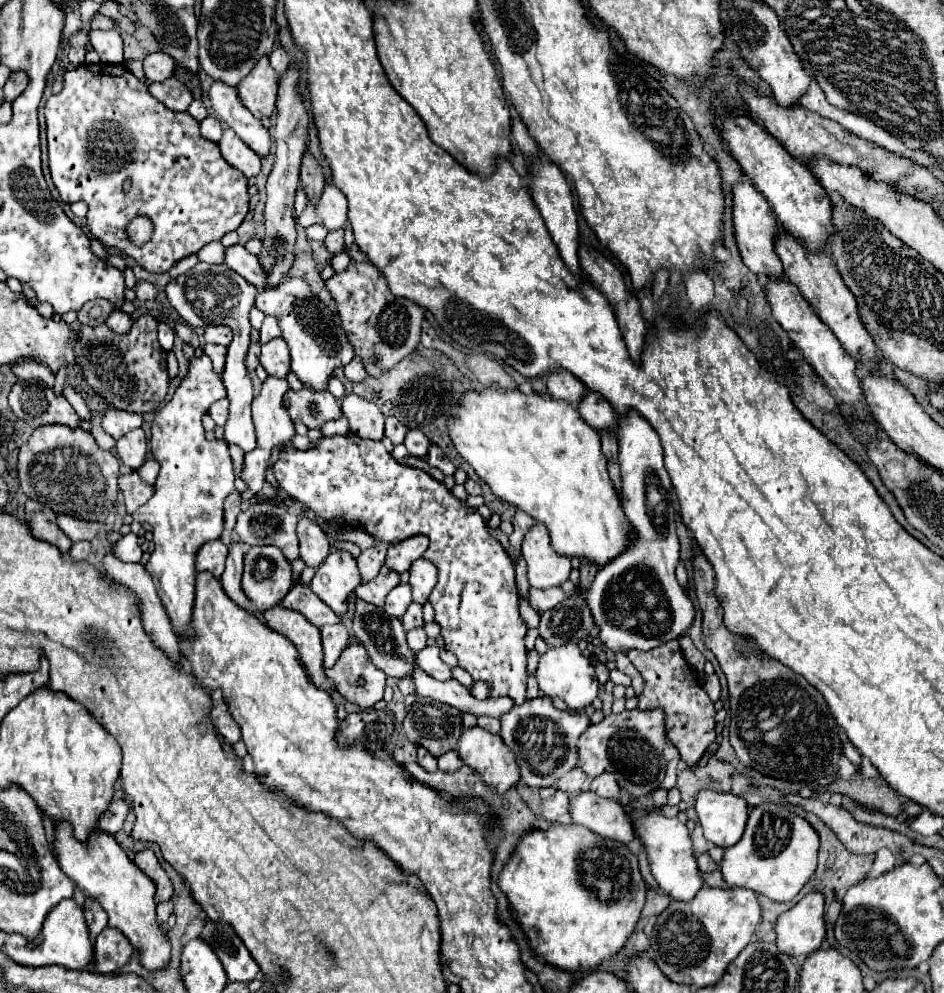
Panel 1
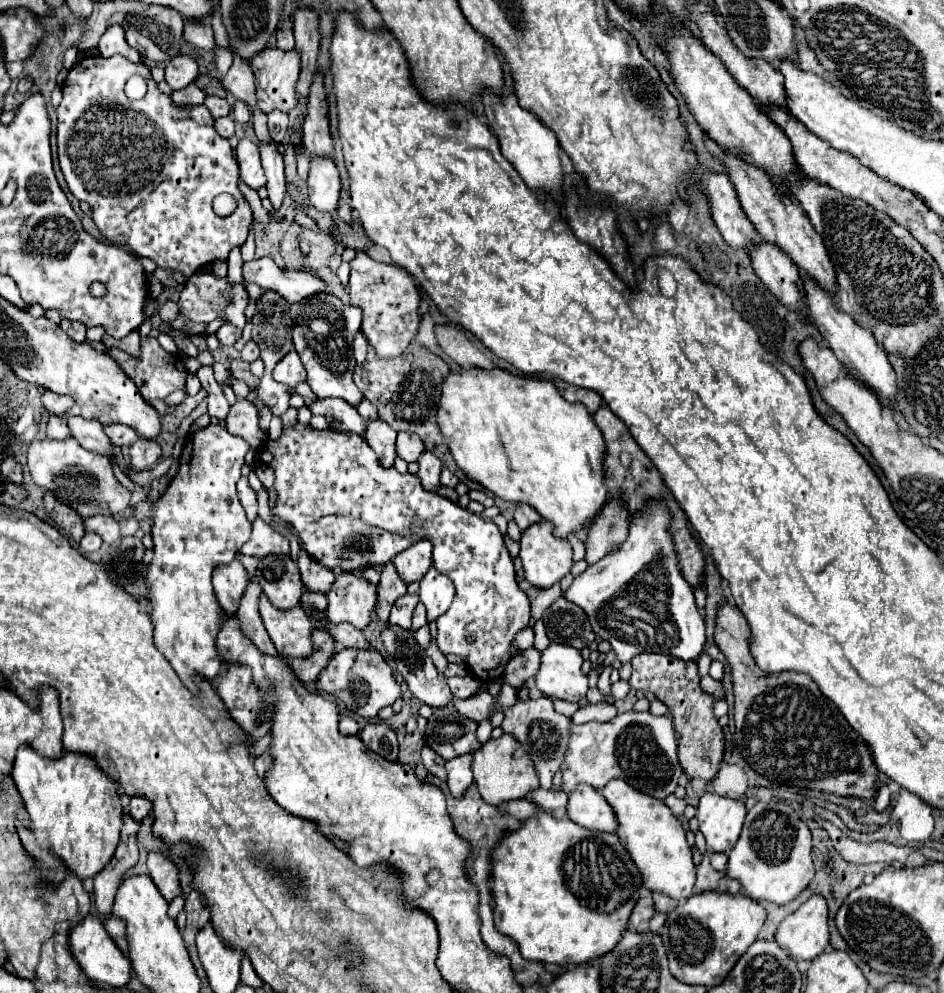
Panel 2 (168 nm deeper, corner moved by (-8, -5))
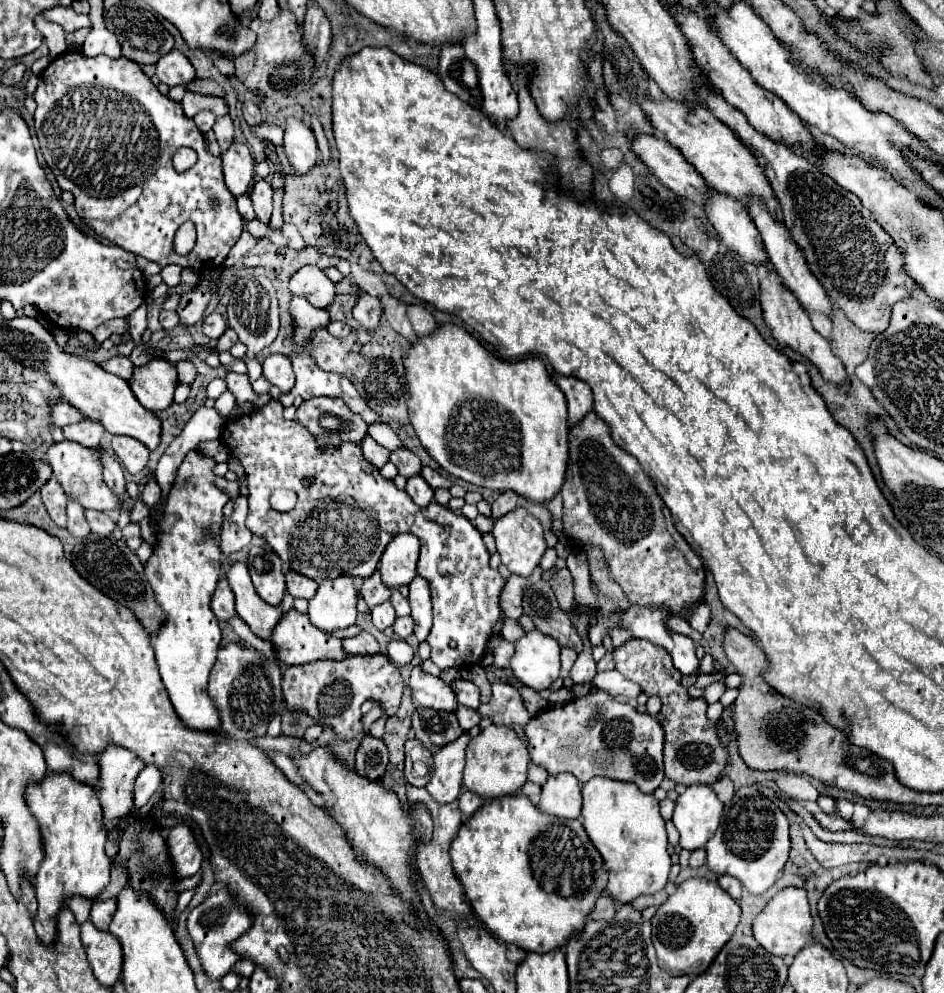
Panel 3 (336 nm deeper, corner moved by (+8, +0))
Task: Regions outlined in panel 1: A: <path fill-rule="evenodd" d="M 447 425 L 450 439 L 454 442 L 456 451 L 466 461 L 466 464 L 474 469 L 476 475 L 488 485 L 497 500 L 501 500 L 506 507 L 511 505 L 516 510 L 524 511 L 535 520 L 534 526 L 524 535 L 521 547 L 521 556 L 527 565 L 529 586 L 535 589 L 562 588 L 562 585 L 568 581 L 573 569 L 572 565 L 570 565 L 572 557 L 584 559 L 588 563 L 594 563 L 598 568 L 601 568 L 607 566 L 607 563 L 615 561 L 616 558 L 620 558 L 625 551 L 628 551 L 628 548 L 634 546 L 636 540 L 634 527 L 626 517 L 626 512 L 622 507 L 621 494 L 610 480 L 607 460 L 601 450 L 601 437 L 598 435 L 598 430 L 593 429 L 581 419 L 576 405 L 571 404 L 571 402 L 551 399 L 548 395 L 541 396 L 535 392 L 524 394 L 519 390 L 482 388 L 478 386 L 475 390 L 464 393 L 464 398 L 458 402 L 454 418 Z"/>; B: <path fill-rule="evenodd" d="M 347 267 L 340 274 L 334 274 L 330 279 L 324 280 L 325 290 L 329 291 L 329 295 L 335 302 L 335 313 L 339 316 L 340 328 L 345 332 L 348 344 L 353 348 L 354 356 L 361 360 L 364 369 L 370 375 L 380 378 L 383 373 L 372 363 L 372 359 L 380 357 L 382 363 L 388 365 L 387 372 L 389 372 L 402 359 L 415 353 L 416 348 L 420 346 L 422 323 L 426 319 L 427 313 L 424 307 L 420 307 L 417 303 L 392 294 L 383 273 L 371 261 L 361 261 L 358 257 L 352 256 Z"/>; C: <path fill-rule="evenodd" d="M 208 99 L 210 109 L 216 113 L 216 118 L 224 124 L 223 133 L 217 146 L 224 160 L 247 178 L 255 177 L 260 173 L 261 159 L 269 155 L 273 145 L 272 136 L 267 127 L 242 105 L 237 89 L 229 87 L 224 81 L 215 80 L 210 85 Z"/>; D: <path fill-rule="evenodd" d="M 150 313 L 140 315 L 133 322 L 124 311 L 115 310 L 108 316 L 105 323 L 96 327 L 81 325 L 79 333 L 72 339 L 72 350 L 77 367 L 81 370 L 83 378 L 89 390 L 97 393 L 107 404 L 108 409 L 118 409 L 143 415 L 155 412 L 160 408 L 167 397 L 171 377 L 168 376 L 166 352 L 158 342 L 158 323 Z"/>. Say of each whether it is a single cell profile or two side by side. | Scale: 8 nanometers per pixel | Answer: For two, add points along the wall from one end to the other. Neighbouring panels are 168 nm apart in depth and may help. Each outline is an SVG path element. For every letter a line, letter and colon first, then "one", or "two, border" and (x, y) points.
A: two, border (535, 522), (541, 522), (549, 532), (551, 547), (558, 554), (569, 559)
B: one
C: two, border (224, 127), (226, 126), (231, 129), (261, 158)
D: two, border (133, 322), (131, 327), (122, 333), (114, 331), (105, 323)

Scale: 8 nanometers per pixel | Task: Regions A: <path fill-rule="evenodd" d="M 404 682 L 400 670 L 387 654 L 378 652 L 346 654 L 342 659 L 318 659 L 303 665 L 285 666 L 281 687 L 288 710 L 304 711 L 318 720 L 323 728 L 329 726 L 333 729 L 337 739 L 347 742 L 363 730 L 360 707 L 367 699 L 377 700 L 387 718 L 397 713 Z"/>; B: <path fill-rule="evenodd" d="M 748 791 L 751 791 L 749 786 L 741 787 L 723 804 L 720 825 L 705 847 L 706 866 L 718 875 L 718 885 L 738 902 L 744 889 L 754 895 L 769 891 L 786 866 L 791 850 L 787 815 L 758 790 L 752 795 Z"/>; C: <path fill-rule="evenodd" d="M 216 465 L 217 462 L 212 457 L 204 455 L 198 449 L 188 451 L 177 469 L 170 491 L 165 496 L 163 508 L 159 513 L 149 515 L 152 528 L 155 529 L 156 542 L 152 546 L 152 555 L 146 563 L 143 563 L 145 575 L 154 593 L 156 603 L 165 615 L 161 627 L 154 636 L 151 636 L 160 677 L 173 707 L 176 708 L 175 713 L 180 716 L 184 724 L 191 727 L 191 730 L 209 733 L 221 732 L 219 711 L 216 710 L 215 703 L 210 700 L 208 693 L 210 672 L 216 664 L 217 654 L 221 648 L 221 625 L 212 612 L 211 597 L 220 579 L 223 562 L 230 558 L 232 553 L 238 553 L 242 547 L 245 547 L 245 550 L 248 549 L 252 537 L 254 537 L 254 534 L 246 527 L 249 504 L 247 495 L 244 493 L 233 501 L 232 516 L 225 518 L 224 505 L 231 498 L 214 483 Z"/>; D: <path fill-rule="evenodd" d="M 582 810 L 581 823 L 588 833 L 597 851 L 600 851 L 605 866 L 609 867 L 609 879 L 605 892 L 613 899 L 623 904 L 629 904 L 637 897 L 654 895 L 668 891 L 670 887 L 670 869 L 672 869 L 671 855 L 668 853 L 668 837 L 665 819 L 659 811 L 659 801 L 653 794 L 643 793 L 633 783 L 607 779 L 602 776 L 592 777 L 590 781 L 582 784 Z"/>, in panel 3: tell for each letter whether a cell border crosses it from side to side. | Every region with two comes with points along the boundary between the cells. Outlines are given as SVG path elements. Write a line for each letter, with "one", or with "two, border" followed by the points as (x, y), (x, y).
A: one
B: two, border (718, 876), (723, 874), (731, 875), (744, 888)
C: two, border (225, 518), (221, 527), (219, 546), (221, 552), (227, 557)
D: one

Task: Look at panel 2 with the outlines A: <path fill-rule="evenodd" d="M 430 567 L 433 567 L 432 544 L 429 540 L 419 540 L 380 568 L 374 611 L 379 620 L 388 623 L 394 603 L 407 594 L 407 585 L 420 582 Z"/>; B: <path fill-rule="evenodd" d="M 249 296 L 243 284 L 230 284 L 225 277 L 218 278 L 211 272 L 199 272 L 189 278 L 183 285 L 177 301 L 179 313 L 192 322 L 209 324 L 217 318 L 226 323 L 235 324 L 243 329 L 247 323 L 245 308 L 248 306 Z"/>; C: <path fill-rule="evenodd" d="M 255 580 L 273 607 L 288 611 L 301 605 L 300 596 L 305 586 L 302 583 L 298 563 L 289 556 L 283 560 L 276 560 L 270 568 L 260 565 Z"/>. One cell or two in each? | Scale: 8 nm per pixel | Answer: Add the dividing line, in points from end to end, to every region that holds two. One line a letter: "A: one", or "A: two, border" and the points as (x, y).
A: two, border (393, 561), (396, 573), (407, 584)
B: one
C: one

